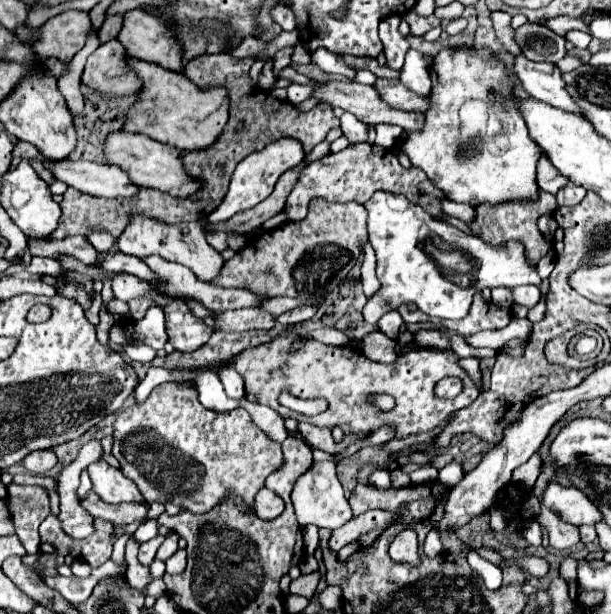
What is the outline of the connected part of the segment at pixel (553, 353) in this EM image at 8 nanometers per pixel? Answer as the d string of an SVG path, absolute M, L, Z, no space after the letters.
M570 330L570 332L566 332L566 334L562 334L562 336L554 338L554 340L550 340L548 346L546 346L546 358L550 362L560 364L560 366L566 366L566 368L580 368L582 362L576 360L574 356L568 356L566 354L566 346L568 346L570 338L576 336L576 334L578 334L578 330Z

